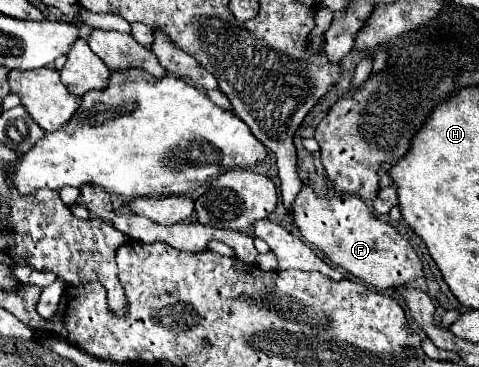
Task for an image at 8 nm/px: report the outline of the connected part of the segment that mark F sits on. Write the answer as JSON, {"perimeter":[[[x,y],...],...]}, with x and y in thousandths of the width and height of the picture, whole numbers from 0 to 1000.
{"perimeter":[[[633,501],[628,523],[608,556],[608,589],[612,610],[645,665],[666,676],[691,714],[720,730],[729,747],[770,768],[791,790],[841,774],[850,779],[866,757],[883,752],[879,708],[858,665],[837,649],[816,610],[783,594],[783,583],[749,534],[712,529],[695,540],[670,540],[649,507]]]}

